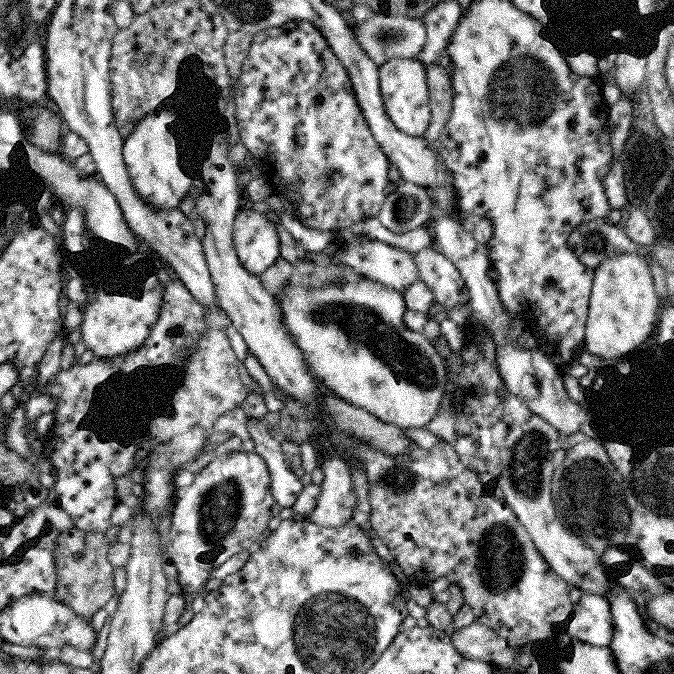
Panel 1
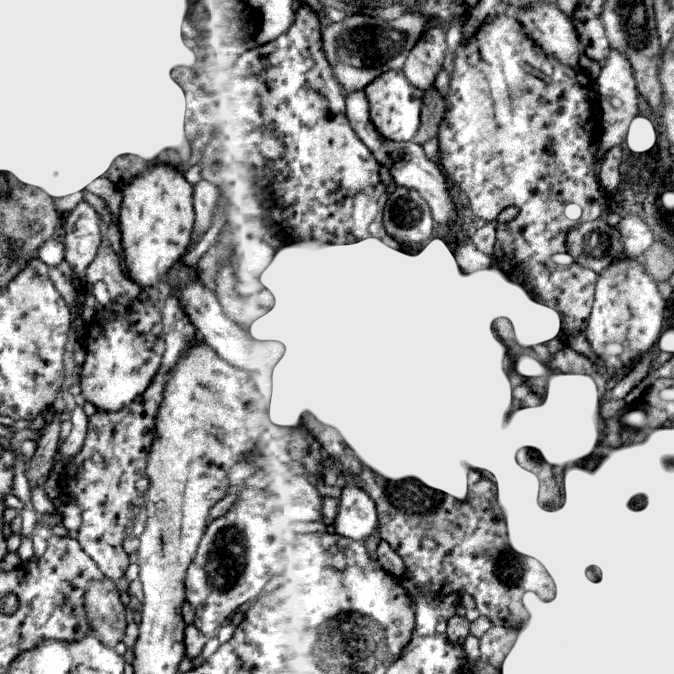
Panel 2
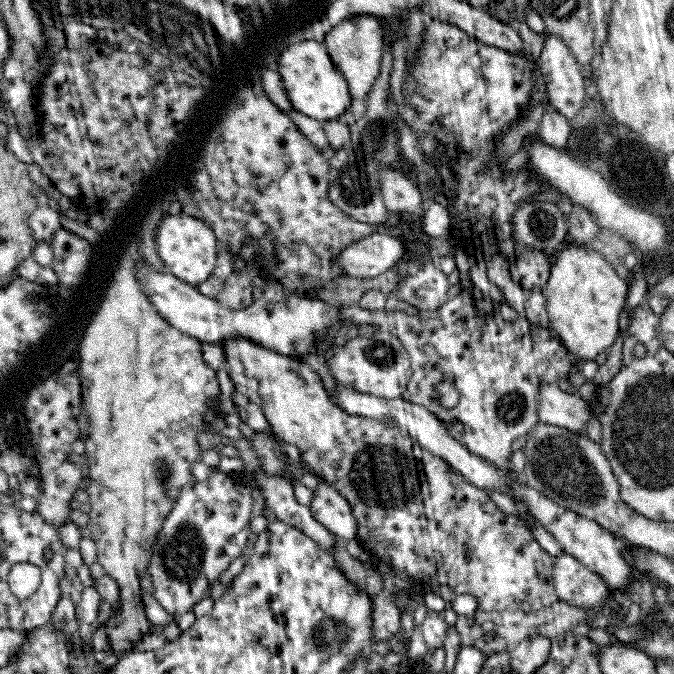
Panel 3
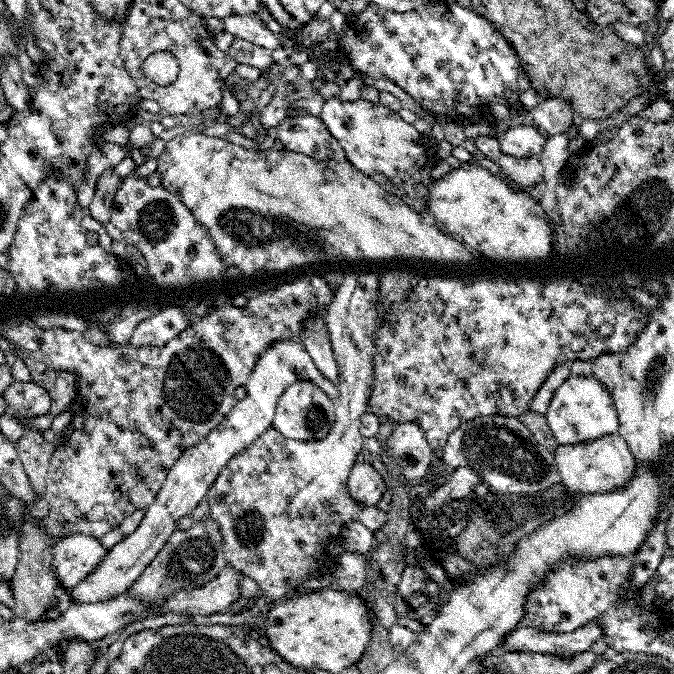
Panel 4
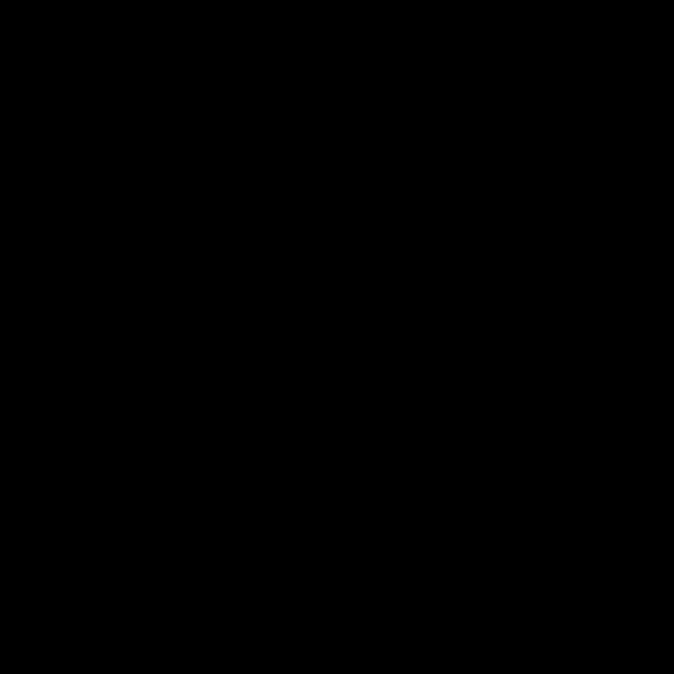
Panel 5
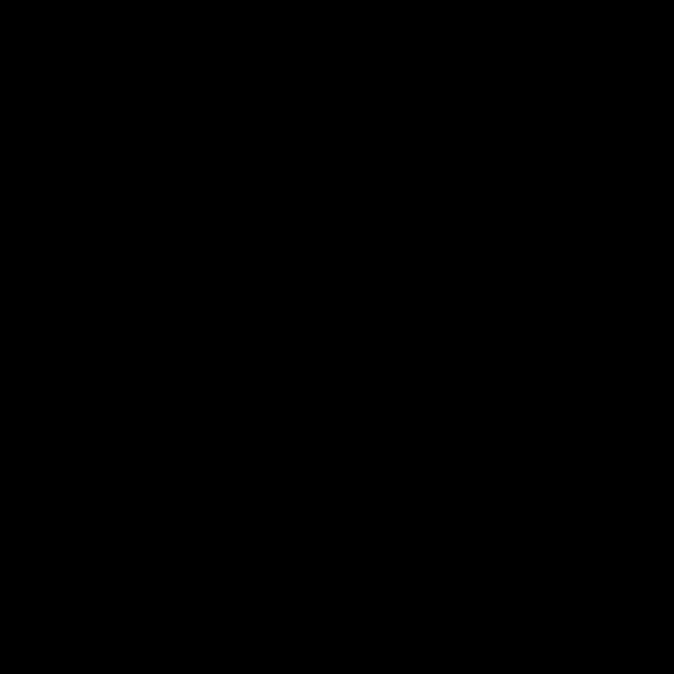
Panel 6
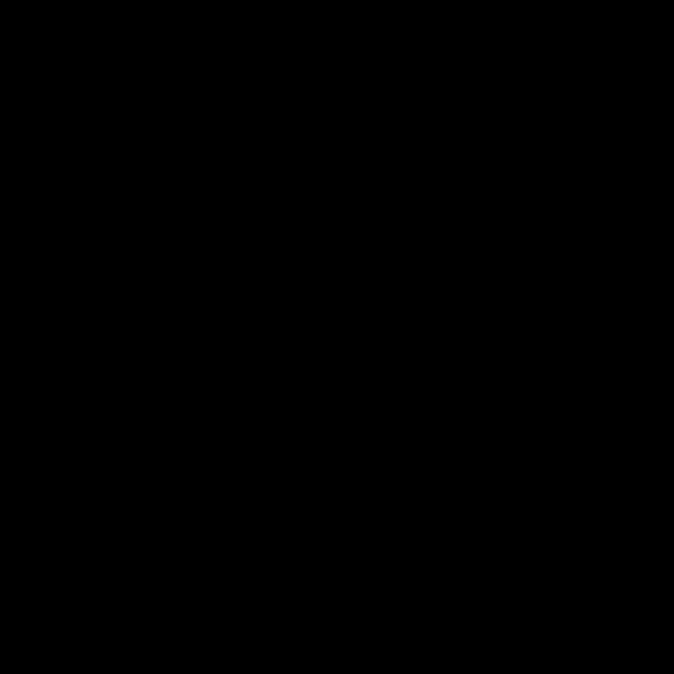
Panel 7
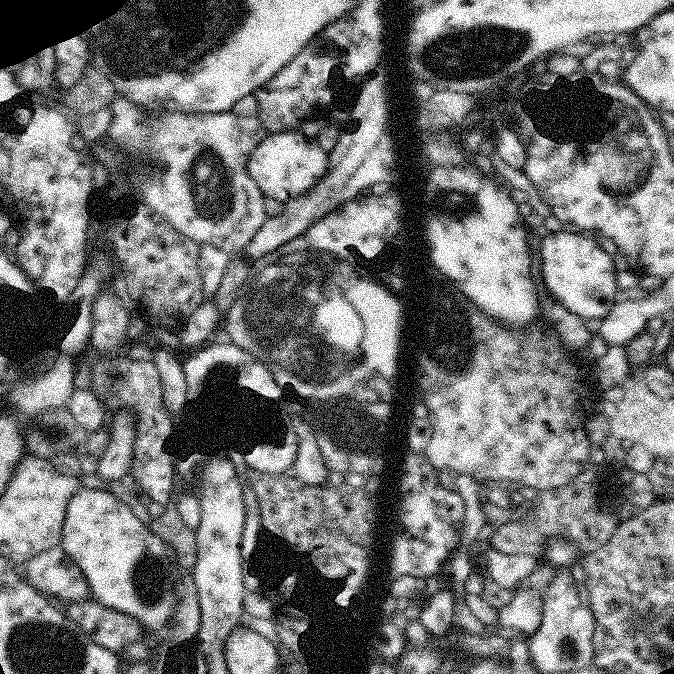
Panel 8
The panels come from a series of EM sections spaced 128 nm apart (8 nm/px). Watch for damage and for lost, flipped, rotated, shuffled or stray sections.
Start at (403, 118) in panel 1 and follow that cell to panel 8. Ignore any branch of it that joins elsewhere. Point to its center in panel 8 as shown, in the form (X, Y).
(287, 166)

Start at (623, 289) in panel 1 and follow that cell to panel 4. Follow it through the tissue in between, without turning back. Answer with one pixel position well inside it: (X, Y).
(328, 630)

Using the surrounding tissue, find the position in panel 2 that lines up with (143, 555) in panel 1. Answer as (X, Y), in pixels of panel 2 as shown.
(160, 596)

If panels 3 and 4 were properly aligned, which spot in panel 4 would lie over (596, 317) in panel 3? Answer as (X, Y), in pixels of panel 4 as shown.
(315, 638)

